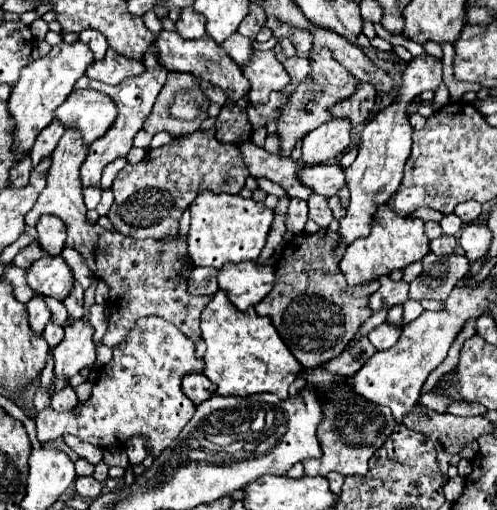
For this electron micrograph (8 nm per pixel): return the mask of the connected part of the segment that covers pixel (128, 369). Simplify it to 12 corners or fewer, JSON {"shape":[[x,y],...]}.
{"shape":[[159,316],[135,322],[79,416],[37,414],[39,442],[97,448],[141,436],[159,458],[195,414],[181,378],[195,344]]}

